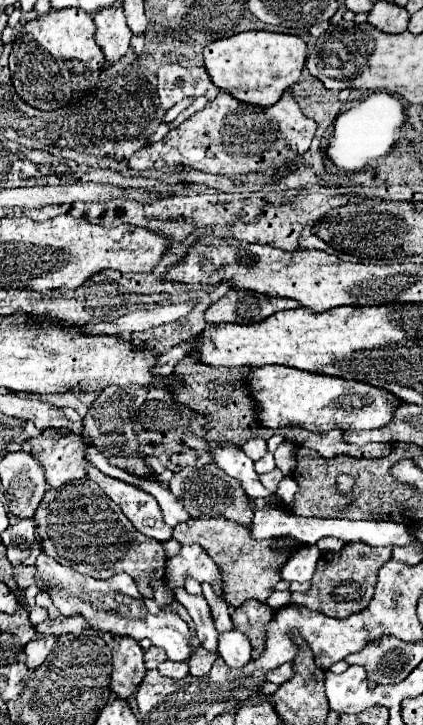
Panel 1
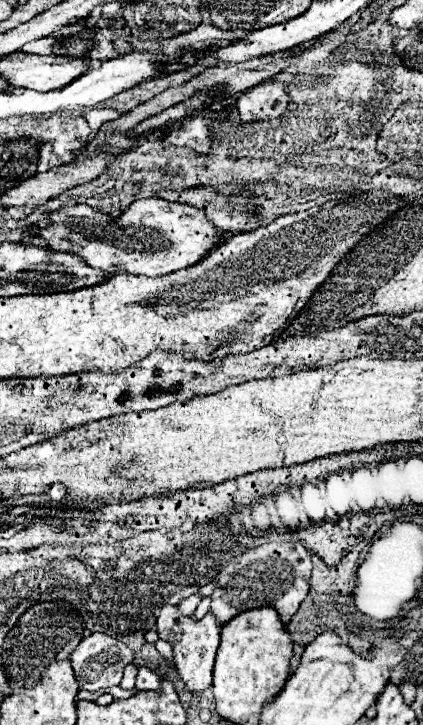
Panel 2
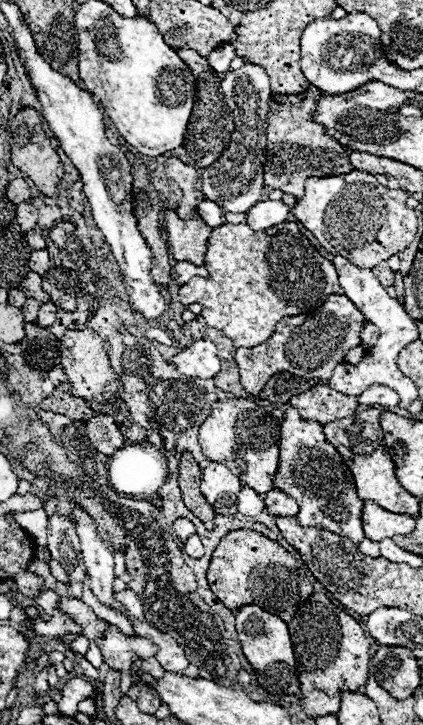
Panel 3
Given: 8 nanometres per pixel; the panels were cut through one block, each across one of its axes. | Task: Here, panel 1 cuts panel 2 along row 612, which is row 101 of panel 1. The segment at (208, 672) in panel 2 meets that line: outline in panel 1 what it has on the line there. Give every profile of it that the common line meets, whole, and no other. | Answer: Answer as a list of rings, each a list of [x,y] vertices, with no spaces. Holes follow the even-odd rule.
[[[166,64],[156,72],[156,76],[162,110],[170,110],[184,98],[204,96],[208,102],[212,102],[220,92],[212,84],[204,68],[184,68],[180,64]]]

